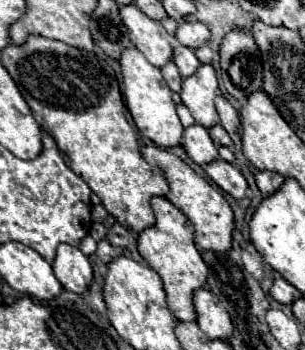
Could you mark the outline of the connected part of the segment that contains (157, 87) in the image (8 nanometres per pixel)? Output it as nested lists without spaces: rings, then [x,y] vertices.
[[[137,48],[125,50],[125,54],[121,54],[119,64],[121,64],[121,74],[123,74],[123,86],[125,86],[123,88],[125,102],[139,132],[161,148],[179,146],[181,136],[183,136],[183,126],[175,112],[175,102],[171,98],[173,92],[169,90],[169,86],[165,86],[165,80],[161,78],[161,70],[149,64]]]

